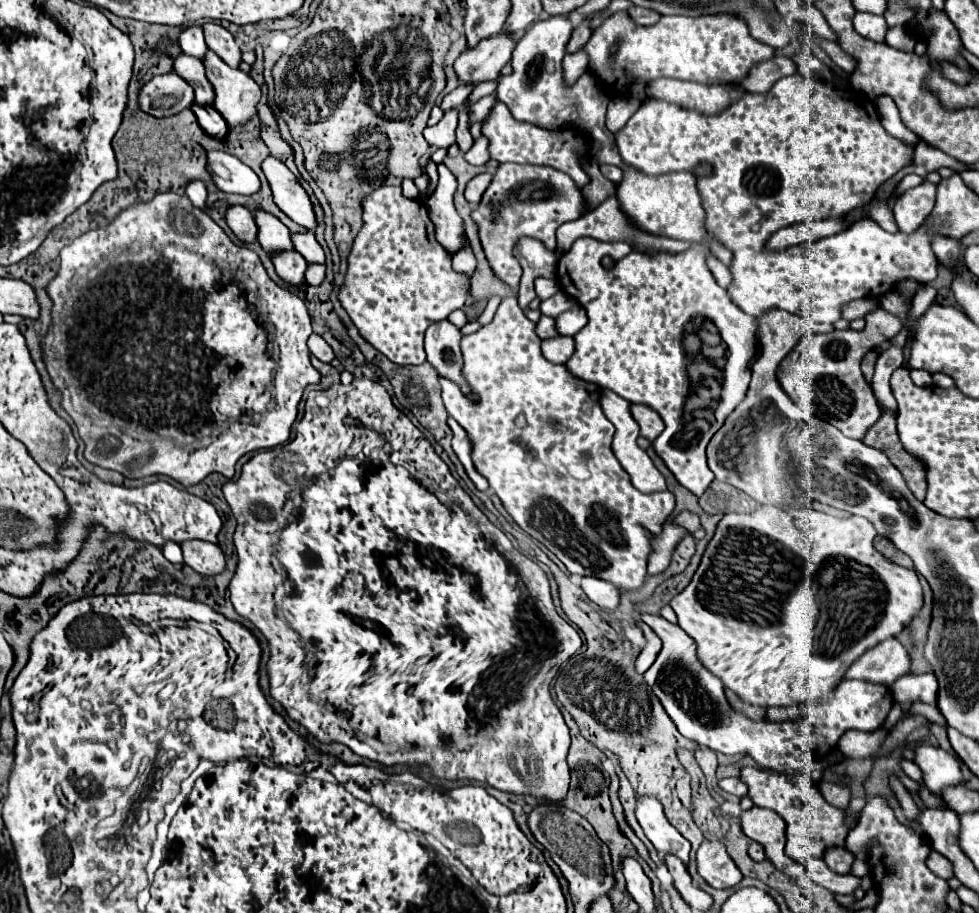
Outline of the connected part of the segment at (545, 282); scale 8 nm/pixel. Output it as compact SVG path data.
M537 278L535 280L535 292L537 292L539 300L547 300L553 294L559 292L559 286L557 286L557 282L553 278Z

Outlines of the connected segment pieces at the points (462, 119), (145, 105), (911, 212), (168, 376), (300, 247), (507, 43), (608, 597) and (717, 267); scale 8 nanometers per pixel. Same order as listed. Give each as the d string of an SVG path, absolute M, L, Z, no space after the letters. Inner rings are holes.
M469 106L459 108L459 124L457 124L457 144L461 152L467 152L473 144L473 136L469 132Z
M175 72L155 76L139 90L139 110L155 118L173 116L195 102L193 88Z
M923 182L921 186L909 188L895 200L893 214L901 232L911 234L923 224L925 216L929 216L929 212L933 210L935 190L935 184Z
M158 193L149 202L131 204L121 210L107 228L89 230L75 238L61 250L59 258L59 272L47 284L47 294L53 302L51 322L65 322L63 312L69 310L67 306L79 308L71 308L71 324L67 324L63 332L49 330L53 334L53 356L57 354L51 364L63 378L75 410L83 414L77 414L65 396L63 408L77 424L79 436L85 442L83 456L87 462L115 470L125 478L163 474L183 486L193 486L213 472L233 478L235 464L241 456L287 442L305 386L321 382L321 374L309 362L307 340L313 330L305 302L291 290L277 286L267 276L259 256L247 246L233 244L229 236L201 208L195 208L186 195ZM147 244L163 244L163 248L129 248ZM75 276L77 288L83 296L77 288L71 288ZM131 318L141 318L141 322L131 324ZM197 374L207 376L195 386L193 400L193 382L187 380L193 380ZM87 416L99 420L99 424L115 424L129 436L117 428L95 426ZM207 436L213 436L211 444L201 448L203 440L207 442ZM173 440L199 450L187 452L185 446L179 446Z
M299 232L299 234L291 234L293 240L293 248L307 260L307 262L317 262L317 264L325 264L325 252L319 246L319 242L315 240L313 232Z
M501 32L499 36L481 40L477 48L465 50L453 64L455 74L461 84L473 84L487 80L497 80L501 68L511 60L515 42L509 34Z
M581 578L581 588L595 604L599 604L605 610L615 610L619 604L619 588L615 588L611 582L599 578Z
M709 254L707 256L707 266L711 268L711 274L715 276L715 280L717 280L719 286L727 288L731 284L731 272L729 272L729 268L723 262L719 262L715 256Z

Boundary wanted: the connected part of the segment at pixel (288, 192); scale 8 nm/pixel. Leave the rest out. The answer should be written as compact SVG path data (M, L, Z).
M267 156L261 164L261 170L273 192L273 202L299 226L313 230L315 216L307 192L295 180L295 176L285 168L285 164L273 156Z

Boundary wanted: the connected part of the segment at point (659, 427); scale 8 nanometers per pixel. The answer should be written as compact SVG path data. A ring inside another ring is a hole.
M631 404L631 414L641 428L641 436L645 436L649 442L653 442L663 432L663 420L653 408L643 404Z

